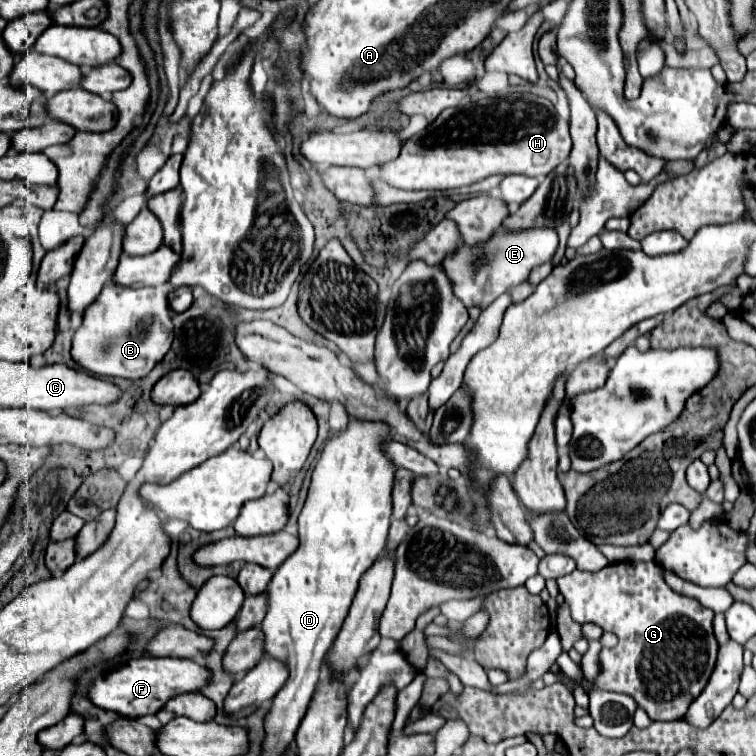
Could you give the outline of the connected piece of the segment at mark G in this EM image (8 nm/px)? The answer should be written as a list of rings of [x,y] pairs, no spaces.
[[[622,561],[610,563],[596,573],[572,571],[570,575],[558,577],[560,593],[564,595],[574,621],[592,621],[604,631],[618,635],[614,649],[602,648],[600,652],[600,675],[598,687],[614,693],[632,695],[636,703],[648,713],[652,721],[676,721],[686,715],[688,705],[702,693],[710,679],[716,657],[716,637],[712,631],[714,611],[702,607],[696,599],[684,597],[672,591],[666,581],[662,567],[656,561]]]

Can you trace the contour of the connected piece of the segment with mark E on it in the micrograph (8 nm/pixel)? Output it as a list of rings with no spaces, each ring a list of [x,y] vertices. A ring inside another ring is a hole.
[[[500,227],[484,243],[468,245],[466,241],[460,241],[456,245],[456,251],[452,251],[452,255],[446,255],[440,265],[452,283],[454,295],[464,303],[464,307],[480,307],[484,311],[498,295],[502,295],[510,287],[524,283],[534,267],[550,261],[556,247],[558,235],[554,229],[534,227],[524,231],[506,231]]]

